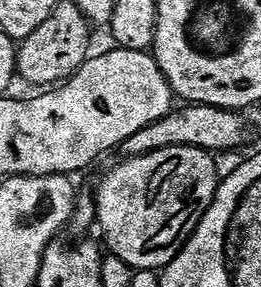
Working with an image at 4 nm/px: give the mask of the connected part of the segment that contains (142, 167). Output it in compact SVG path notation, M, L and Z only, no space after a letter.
M161 148L147 156L123 159L96 191L96 224L106 235L107 249L136 270L165 270L212 206L220 183L214 160L203 148Z

